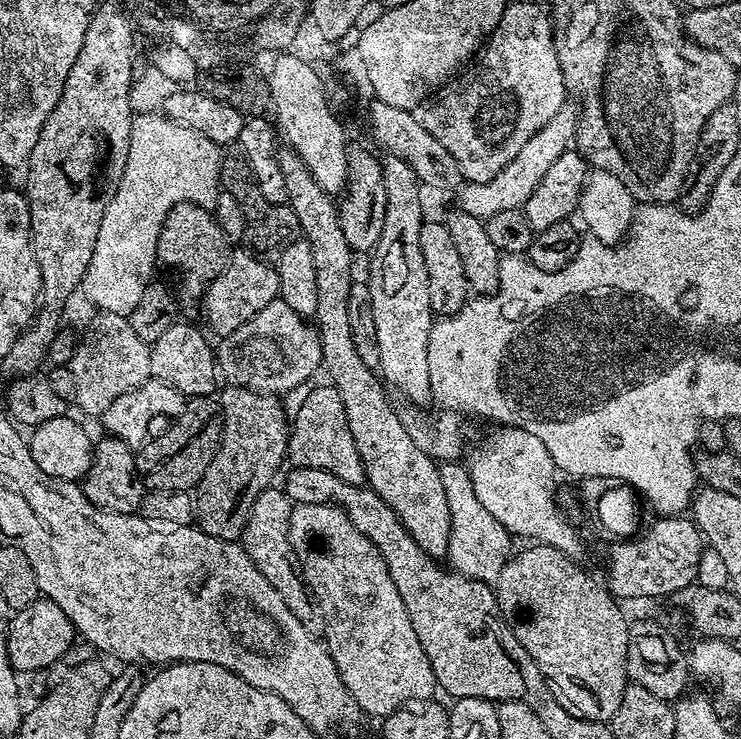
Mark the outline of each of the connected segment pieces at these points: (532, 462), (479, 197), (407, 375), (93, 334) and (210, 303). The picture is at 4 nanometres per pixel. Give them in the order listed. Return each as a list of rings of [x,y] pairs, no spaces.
[[[500,426],[495,430],[497,432],[490,433],[466,461],[478,502],[486,506],[486,514],[495,518],[505,533],[513,532],[516,536],[525,536],[528,539],[525,541],[554,546],[570,557],[579,557],[584,544],[575,526],[568,524],[556,505],[558,469],[550,450],[546,450],[534,434],[521,428]]]
[[[566,100],[554,114],[554,118],[550,118],[546,126],[538,130],[537,134],[522,146],[514,161],[508,163],[494,178],[490,178],[487,183],[467,181],[457,189],[459,211],[485,219],[501,213],[502,210],[523,207],[530,194],[534,192],[534,188],[538,186],[538,182],[545,177],[546,171],[550,170],[554,162],[573,145],[579,118],[579,105],[575,101]]]
[[[383,157],[386,182],[386,218],[380,241],[371,253],[372,269],[366,275],[370,302],[374,306],[374,330],[378,333],[379,375],[389,389],[397,388],[412,406],[433,403],[430,382],[428,343],[434,323],[430,306],[430,282],[426,278],[426,262],[422,262],[422,246],[418,234],[426,222],[420,205],[422,185],[410,166],[399,157]]]
[[[100,312],[92,320],[92,325],[84,332],[77,348],[70,352],[72,360],[72,376],[76,379],[76,404],[88,416],[103,417],[105,410],[116,398],[122,398],[124,394],[142,386],[152,376],[150,370],[150,346],[134,334],[134,329],[126,316]]]
[[[233,251],[222,274],[204,293],[202,309],[204,320],[217,332],[217,337],[228,336],[249,322],[260,310],[265,309],[280,295],[278,274],[271,263],[259,260],[252,252]]]

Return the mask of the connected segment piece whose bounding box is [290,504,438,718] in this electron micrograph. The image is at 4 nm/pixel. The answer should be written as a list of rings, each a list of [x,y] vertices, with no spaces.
[[[297,504],[293,507],[292,517],[290,518],[290,542],[293,550],[296,551],[296,563],[300,565],[300,575],[304,577],[304,582],[312,593],[315,603],[318,605],[320,613],[324,616],[324,634],[323,639],[328,645],[328,653],[334,658],[334,666],[338,666],[342,682],[346,690],[354,698],[354,702],[359,706],[361,713],[377,718],[389,716],[391,712],[397,712],[399,708],[411,705],[412,700],[427,701],[433,691],[437,691],[438,685],[434,678],[434,670],[430,666],[430,658],[426,658],[426,650],[422,650],[422,642],[418,642],[418,634],[414,634],[414,626],[410,622],[410,614],[406,614],[406,606],[402,602],[402,594],[398,594],[398,586],[394,586],[394,578],[390,578],[390,570],[386,570],[384,555],[376,549],[374,542],[362,534],[350,522],[350,518],[341,508],[334,504]]]

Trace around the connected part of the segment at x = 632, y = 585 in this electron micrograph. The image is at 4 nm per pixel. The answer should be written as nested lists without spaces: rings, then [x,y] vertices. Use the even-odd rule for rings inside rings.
[[[680,514],[656,519],[660,520],[649,523],[643,534],[621,539],[608,552],[606,584],[612,595],[621,601],[644,600],[647,596],[672,598],[678,590],[697,583],[699,558],[706,541],[695,520]]]

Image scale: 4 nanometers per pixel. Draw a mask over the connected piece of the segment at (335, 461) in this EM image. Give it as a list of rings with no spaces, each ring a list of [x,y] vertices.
[[[331,386],[316,388],[300,406],[296,420],[290,426],[287,459],[297,468],[317,468],[342,478],[342,482],[363,485],[364,467],[358,448],[354,442],[354,434],[350,434],[346,409],[342,402],[342,394]]]

